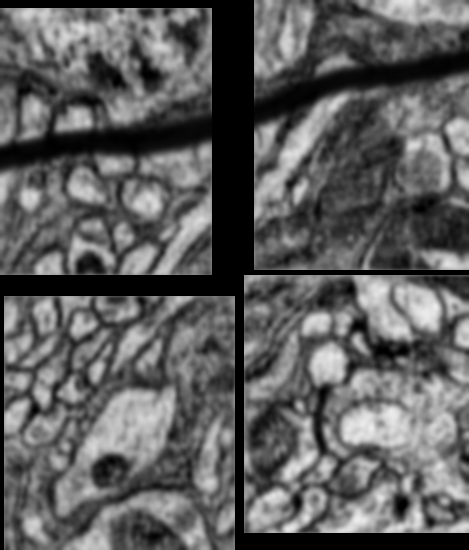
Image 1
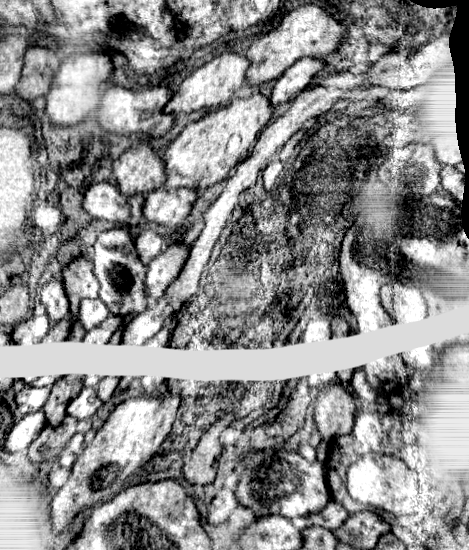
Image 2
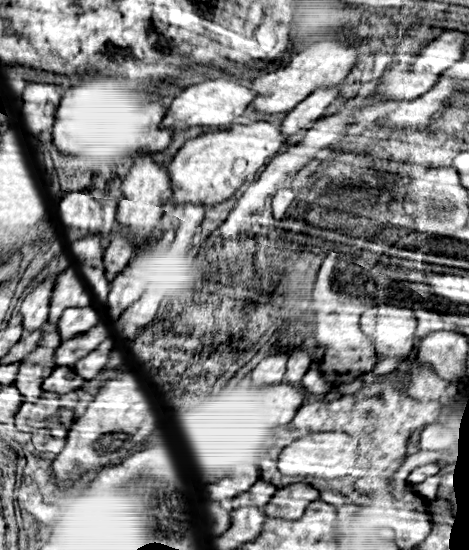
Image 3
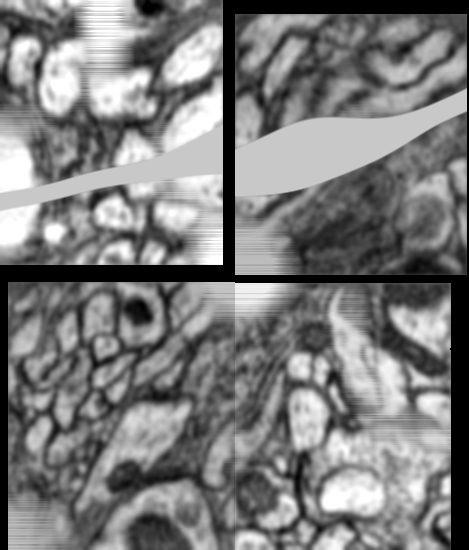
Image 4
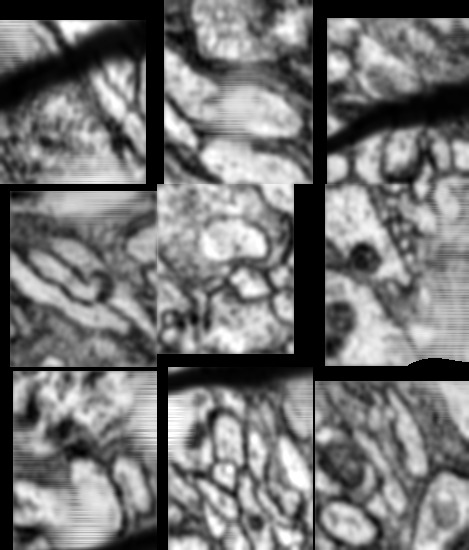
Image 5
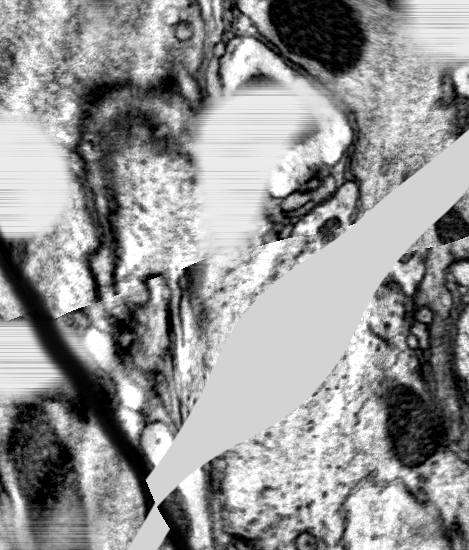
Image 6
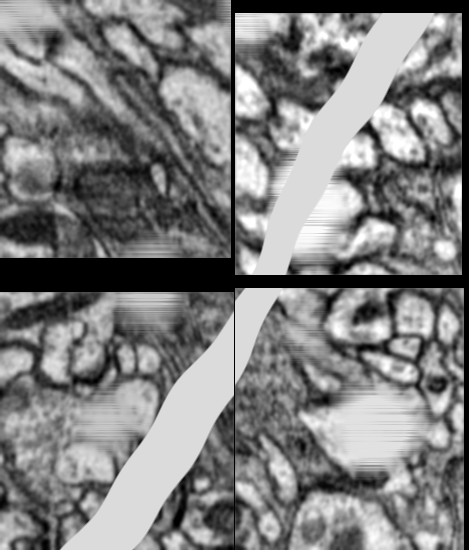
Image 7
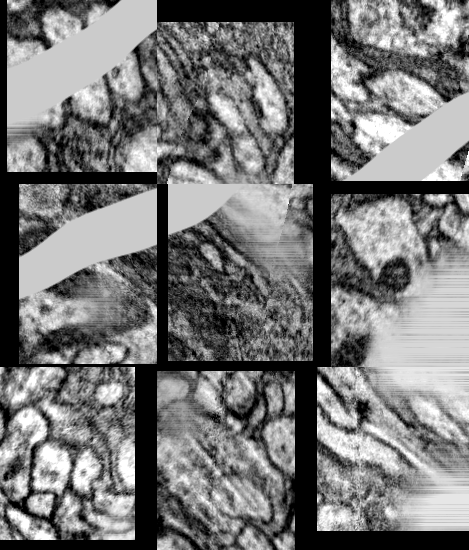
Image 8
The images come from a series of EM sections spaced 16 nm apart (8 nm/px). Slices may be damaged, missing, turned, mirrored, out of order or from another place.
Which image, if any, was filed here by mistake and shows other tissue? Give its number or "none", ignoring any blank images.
6

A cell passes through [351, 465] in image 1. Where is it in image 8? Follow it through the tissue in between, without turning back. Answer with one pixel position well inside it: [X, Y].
[258, 549]

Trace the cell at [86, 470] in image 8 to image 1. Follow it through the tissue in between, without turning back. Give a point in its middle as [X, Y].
[45, 318]

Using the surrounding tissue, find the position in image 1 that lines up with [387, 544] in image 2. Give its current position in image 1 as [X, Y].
[380, 479]

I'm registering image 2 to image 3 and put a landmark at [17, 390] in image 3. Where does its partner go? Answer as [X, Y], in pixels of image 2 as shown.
[43, 413]

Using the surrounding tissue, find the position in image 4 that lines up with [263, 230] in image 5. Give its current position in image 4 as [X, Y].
[325, 479]

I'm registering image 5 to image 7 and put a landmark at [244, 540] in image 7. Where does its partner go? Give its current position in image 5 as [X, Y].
[366, 499]

